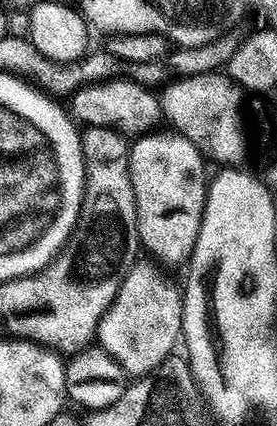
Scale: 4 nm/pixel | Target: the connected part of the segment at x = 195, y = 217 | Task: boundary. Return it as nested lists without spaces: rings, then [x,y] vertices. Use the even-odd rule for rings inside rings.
[[[178,131],[163,132],[142,134],[131,153],[129,149],[131,182],[139,211],[139,239],[142,248],[146,252],[148,249],[156,262],[183,267],[190,261],[201,231],[209,172],[203,162],[204,150],[196,142]]]

